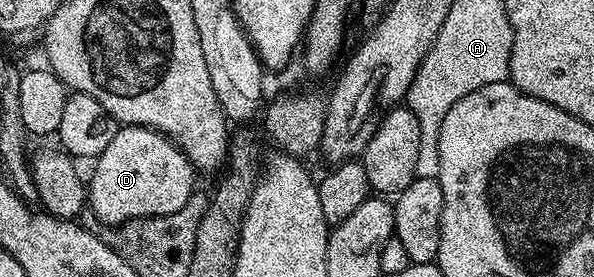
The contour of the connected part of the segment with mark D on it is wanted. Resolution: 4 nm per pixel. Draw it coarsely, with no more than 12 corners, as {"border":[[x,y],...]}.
{"border":[[120,126],[87,183],[103,225],[172,215],[197,172],[173,140]]}

